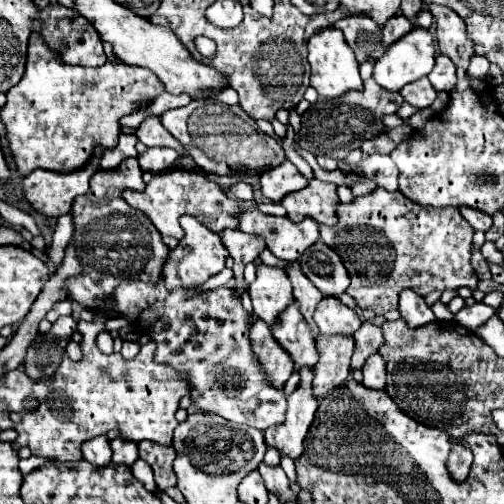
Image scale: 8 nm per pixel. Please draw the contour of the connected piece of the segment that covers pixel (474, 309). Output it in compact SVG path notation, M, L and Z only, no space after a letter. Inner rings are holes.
M475 303L471 307L463 307L457 315L455 321L467 329L475 329L479 325L483 325L483 321L487 321L489 317L495 315L495 309L485 305L485 303Z

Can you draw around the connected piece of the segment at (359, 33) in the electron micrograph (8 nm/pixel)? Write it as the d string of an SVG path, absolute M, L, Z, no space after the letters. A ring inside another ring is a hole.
M345 17L343 21L337 21L333 27L341 29L345 33L347 45L353 49L355 59L359 63L363 61L377 61L385 53L385 45L381 43L383 31L371 17Z

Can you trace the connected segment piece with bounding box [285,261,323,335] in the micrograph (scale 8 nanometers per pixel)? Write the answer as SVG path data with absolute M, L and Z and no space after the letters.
M289 261L285 265L285 271L287 271L287 277L289 277L291 285L293 285L293 295L301 303L301 313L303 313L305 321L309 321L313 333L319 335L319 329L317 329L317 325L313 321L313 311L315 311L317 301L323 297L323 293L315 285L311 285L311 281L307 281L305 273L301 271L299 261Z

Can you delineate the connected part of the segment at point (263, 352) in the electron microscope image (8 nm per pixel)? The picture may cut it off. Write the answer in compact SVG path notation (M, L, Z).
M255 321L251 327L251 341L255 345L255 353L259 355L259 361L263 361L263 367L267 369L269 381L273 385L283 387L285 381L293 373L293 359L291 355L277 343L277 339L271 333L271 327L265 321Z

